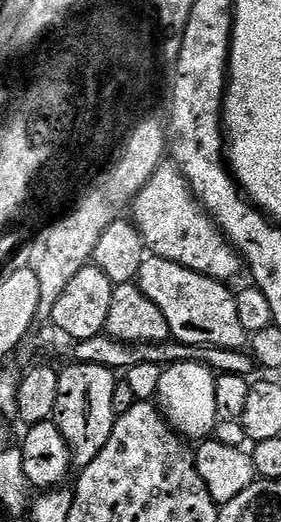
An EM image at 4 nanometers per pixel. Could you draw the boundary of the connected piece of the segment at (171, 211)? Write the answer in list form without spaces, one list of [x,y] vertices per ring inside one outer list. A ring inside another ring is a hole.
[[[164,163],[157,169],[156,174],[146,183],[146,187],[136,196],[134,202],[134,224],[140,230],[144,237],[145,246],[155,256],[166,259],[170,263],[178,263],[195,273],[206,275],[215,281],[232,283],[232,280],[239,275],[240,269],[245,268],[246,262],[239,249],[228,240],[223,229],[217,225],[216,220],[212,218],[211,213],[200,204],[196,194],[192,192],[192,187],[188,183],[188,178],[184,172],[175,164]]]

